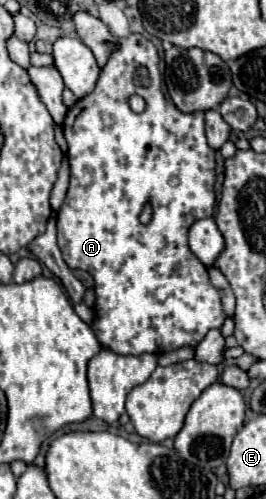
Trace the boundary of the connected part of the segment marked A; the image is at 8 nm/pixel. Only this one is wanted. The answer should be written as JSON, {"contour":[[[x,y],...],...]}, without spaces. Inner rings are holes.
{"contour":[[[129,34],[127,38],[121,38],[117,42],[117,50],[113,50],[113,54],[109,56],[109,62],[105,64],[105,68],[101,70],[101,76],[95,84],[95,90],[91,94],[87,94],[85,98],[77,100],[75,106],[69,108],[65,122],[63,122],[63,132],[65,132],[65,140],[67,140],[67,156],[69,156],[69,164],[71,164],[71,184],[65,196],[63,206],[57,212],[57,244],[61,248],[63,260],[69,268],[77,268],[77,270],[87,270],[93,272],[95,278],[95,294],[97,294],[97,312],[99,318],[95,318],[95,322],[91,324],[97,340],[101,342],[101,346],[113,350],[115,354],[133,354],[139,356],[143,352],[151,352],[151,354],[163,354],[163,352],[171,352],[177,348],[185,348],[191,346],[195,348],[201,338],[205,338],[205,334],[213,328],[221,330],[223,322],[225,322],[225,314],[221,308],[221,296],[215,290],[215,286],[209,282],[209,274],[207,268],[197,260],[197,256],[191,252],[189,242],[187,242],[187,232],[189,226],[193,226],[193,222],[201,220],[201,218],[209,218],[215,212],[215,150],[207,144],[205,138],[205,124],[203,124],[203,112],[191,112],[191,114],[183,114],[181,110],[177,110],[177,106],[173,106],[173,102],[165,100],[163,92],[161,92],[161,74],[159,74],[159,54],[157,48],[143,38],[141,34]],[[139,66],[145,66],[149,70],[149,80],[151,84],[147,88],[137,86],[135,84],[135,72]],[[131,94],[139,94],[145,100],[145,110],[141,114],[135,114],[129,108],[129,96]],[[145,204],[151,204],[153,208],[153,218],[149,224],[141,224],[139,222],[139,214],[143,210]]]}

